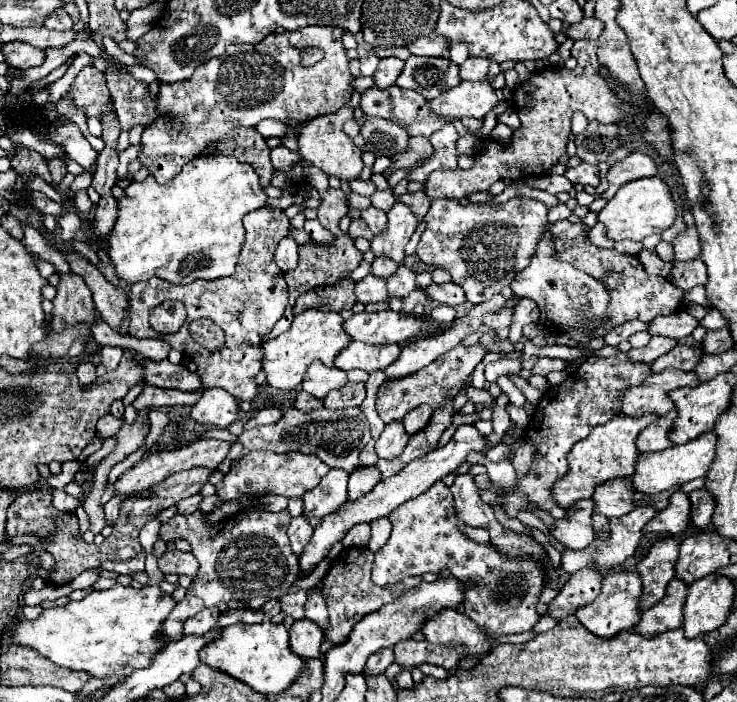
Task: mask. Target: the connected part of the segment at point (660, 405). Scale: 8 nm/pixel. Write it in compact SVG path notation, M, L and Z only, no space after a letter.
M668 368L660 374L652 374L644 384L628 388L628 392L624 392L622 398L622 412L626 416L642 416L646 412L662 416L674 408L674 402L668 396L670 390L682 386L698 386L698 384L700 380L696 372Z

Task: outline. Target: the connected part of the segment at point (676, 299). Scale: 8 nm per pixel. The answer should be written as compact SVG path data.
M562 220L562 222L552 224L550 232L554 232L554 246L558 250L560 260L570 262L574 268L588 272L590 276L602 280L612 292L610 306L608 306L608 316L610 316L612 324L610 326L606 324L606 328L600 326L596 330L596 336L604 336L608 330L612 330L614 326L624 324L628 320L642 320L642 322L650 324L656 316L668 316L680 306L680 302L684 298L684 292L680 288L676 288L670 280L666 280L662 276L646 274L638 256L620 254L616 250L604 250L604 248L594 246L588 238L588 226L584 226L582 222L572 224L568 220Z

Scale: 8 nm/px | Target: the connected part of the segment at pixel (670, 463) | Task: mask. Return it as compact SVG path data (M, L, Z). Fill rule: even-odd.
M706 432L704 436L698 436L696 440L688 442L688 444L680 444L680 446L672 446L668 450L660 450L660 452L650 452L650 454L642 454L638 458L636 464L636 472L634 472L634 488L646 494L656 494L662 490L668 490L672 486L680 486L686 484L694 478L702 478L706 476L706 472L710 472L714 454L716 454L716 432Z

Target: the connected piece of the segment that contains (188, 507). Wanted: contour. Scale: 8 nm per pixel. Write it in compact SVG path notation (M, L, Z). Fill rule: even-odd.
M196 494L196 496L188 496L184 500L178 502L178 512L180 514L190 514L194 510L198 510L198 504L202 502L202 494Z

